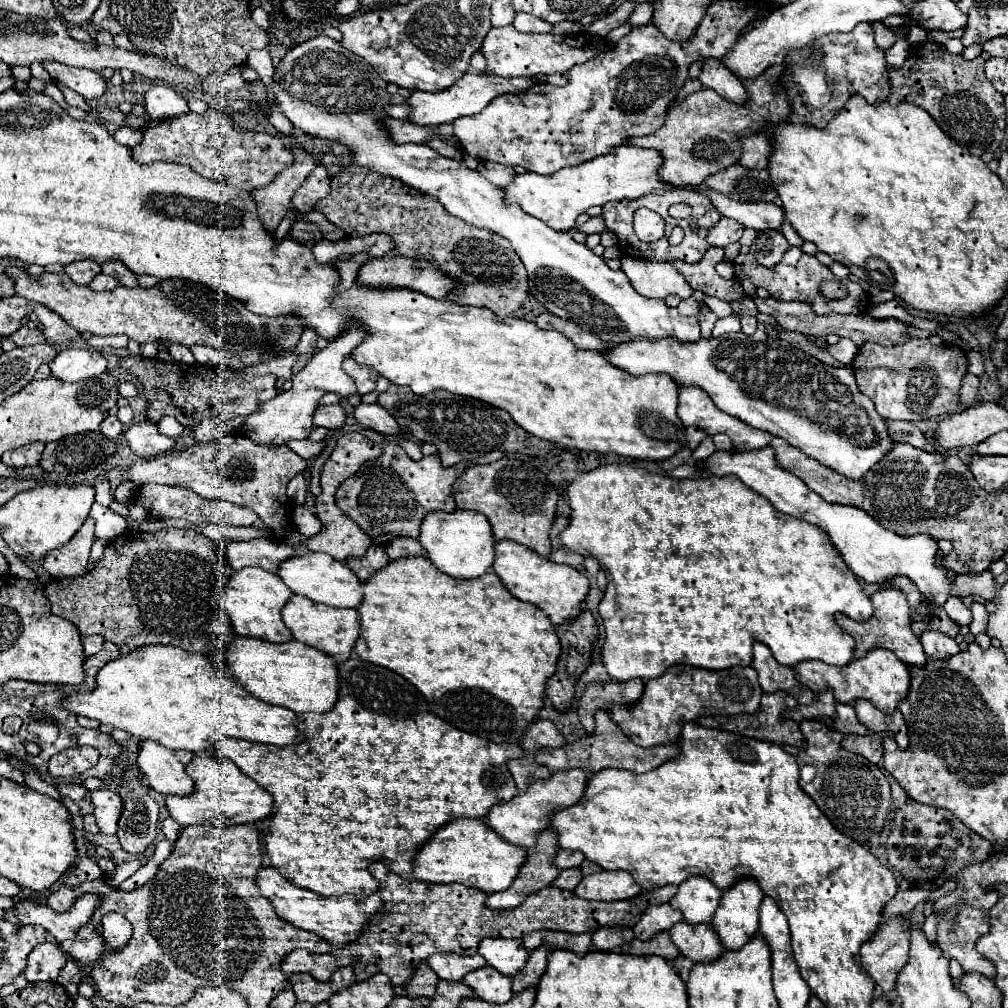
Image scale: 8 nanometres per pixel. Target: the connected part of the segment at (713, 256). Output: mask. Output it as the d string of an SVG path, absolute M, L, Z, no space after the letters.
M710 247L708 253L702 257L698 265L688 265L684 261L674 261L678 271L686 277L692 289L702 291L704 295L718 297L722 301L736 301L742 299L742 287L736 279L722 279L716 273L716 263L724 259L724 249L722 247Z

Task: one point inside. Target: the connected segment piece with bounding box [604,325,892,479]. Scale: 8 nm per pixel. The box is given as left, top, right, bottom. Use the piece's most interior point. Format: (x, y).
(765, 382)

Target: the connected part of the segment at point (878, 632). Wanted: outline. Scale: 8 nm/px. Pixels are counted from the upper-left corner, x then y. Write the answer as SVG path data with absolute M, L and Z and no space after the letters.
M880 589L878 593L872 595L872 605L874 605L874 615L870 621L866 623L858 623L858 621L852 621L850 617L844 617L844 615L836 615L836 623L854 637L856 641L856 651L854 655L860 659L864 657L870 649L876 649L876 647L882 647L882 649L890 649L900 661L904 661L906 665L912 665L912 667L924 667L926 665L926 655L924 655L924 649L922 649L922 643L920 643L920 637L912 633L910 625L912 625L912 617L910 617L910 607L906 603L906 597L904 593L900 593L898 589Z

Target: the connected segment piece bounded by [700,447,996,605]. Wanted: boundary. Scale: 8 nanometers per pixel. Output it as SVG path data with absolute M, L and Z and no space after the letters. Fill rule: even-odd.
M754 449L754 451L714 451L708 459L702 461L702 477L706 475L738 475L744 485L764 495L778 511L792 515L796 519L804 519L816 527L820 527L828 537L830 543L836 547L844 563L850 567L850 571L862 579L864 583L878 583L886 585L892 577L902 575L908 577L922 597L934 605L944 605L950 595L956 597L968 597L978 595L986 601L996 599L996 587L994 577L990 571L976 573L976 575L956 575L954 581L948 579L948 575L936 565L936 555L940 553L938 543L926 535L918 533L912 537L900 537L894 531L888 531L880 527L872 517L868 517L864 511L850 507L850 505L832 505L826 503L818 493L812 493L800 477L788 473L786 469L780 469L774 449ZM806 513L806 515L800 515Z

